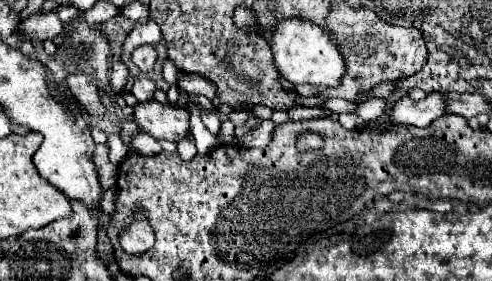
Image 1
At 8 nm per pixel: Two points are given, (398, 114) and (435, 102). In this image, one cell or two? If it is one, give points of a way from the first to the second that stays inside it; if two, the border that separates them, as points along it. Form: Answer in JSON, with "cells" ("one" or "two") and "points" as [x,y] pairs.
{"cells":"one","points":[[433,113]]}

